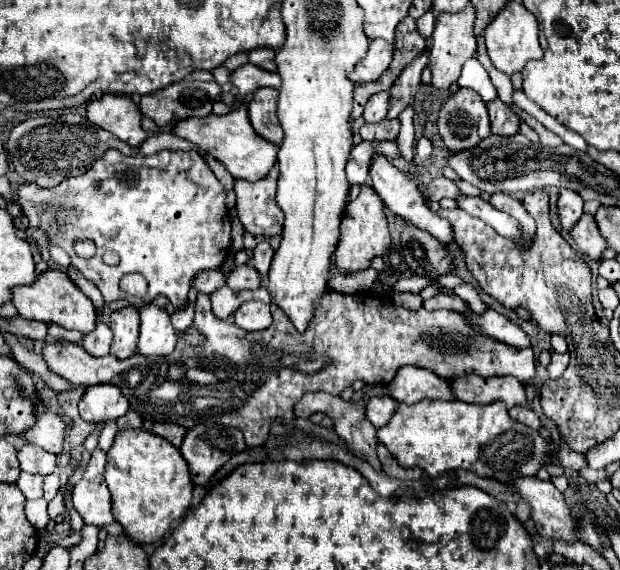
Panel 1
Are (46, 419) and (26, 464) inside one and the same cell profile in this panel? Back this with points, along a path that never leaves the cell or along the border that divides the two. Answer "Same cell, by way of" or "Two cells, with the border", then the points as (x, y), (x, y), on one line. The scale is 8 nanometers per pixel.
Two cells, with the border (25, 443), (35, 444), (36, 447), (44, 448), (47, 452), (52, 452), (53, 454), (57, 455)

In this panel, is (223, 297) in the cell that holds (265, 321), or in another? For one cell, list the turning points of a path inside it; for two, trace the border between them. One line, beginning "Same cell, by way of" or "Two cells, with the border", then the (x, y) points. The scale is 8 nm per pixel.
Two cells, with the border (232, 318), (237, 308), (245, 302), (262, 300), (265, 304), (270, 304)

